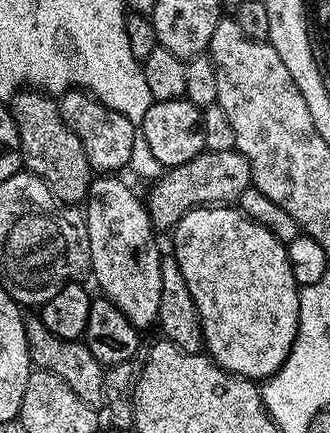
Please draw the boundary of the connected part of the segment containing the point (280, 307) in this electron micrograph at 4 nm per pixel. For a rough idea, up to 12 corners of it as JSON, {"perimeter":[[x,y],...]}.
{"perimeter":[[234,207],[174,226],[205,352],[238,377],[288,359],[286,246]]}

